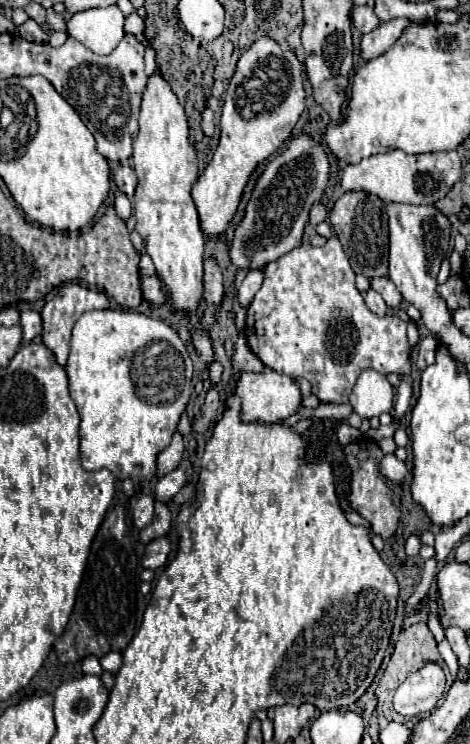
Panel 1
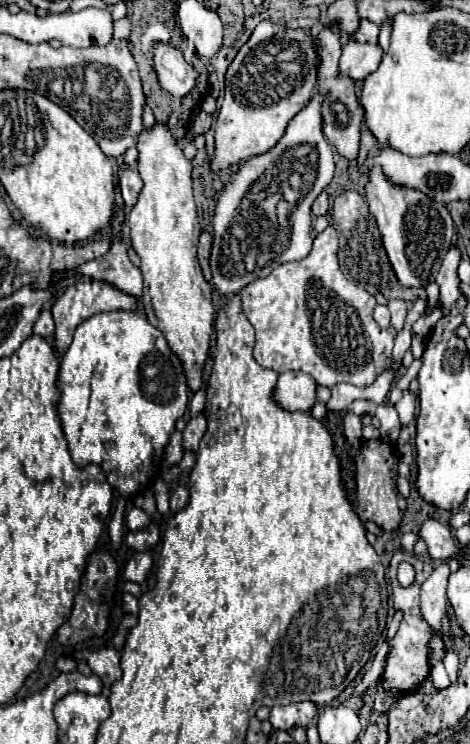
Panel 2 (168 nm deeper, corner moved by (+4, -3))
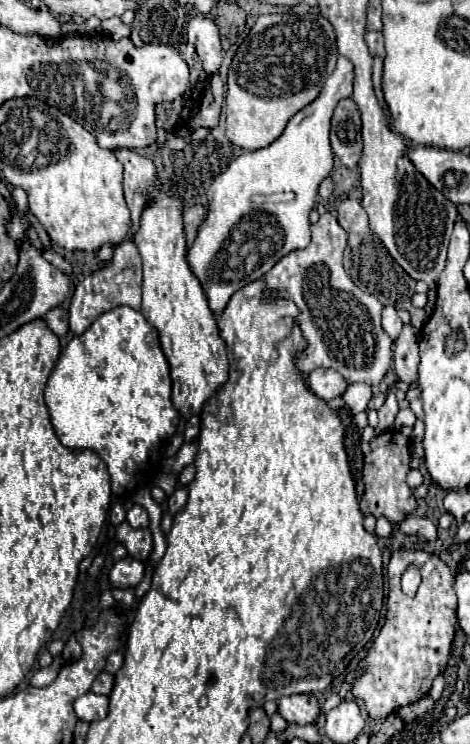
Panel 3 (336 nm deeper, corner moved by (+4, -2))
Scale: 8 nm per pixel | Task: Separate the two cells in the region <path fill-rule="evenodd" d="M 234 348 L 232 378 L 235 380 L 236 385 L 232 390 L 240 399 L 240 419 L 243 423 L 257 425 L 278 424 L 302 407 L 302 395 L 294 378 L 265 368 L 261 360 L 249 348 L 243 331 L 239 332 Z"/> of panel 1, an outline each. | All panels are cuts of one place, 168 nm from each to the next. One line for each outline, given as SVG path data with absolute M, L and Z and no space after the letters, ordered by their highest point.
M243 331L239 332L234 348L235 352L232 356L233 380L240 378L240 374L243 374L245 371L258 374L265 370L265 365L263 365L261 360L249 348L246 335Z
M265 368L262 373L258 374L245 371L240 374L240 378L235 379L235 384L232 390L240 399L240 419L243 423L278 424L302 407L302 395L294 378L272 369Z

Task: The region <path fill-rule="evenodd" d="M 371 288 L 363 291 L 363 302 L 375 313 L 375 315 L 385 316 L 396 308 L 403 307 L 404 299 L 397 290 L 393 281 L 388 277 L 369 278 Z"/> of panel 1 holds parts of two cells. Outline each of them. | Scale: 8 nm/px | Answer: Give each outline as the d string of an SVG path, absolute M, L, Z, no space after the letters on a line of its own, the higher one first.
M373 277L369 278L371 282L371 288L373 291L377 291L384 299L384 304L388 305L389 310L395 311L396 308L403 307L404 299L397 290L393 281L388 277Z
M367 289L361 293L363 296L363 302L367 307L375 313L375 315L385 316L390 313L388 305L384 304L384 299L373 289Z

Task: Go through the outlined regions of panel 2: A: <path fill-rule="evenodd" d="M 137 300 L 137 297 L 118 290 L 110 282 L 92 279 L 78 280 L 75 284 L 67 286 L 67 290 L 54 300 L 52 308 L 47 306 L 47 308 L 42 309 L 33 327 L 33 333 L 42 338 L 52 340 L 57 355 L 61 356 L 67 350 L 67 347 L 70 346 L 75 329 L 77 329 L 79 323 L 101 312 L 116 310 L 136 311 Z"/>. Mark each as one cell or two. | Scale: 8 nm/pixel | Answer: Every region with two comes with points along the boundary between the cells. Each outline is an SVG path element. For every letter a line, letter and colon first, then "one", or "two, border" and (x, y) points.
A: two, border (51, 308), (50, 312), (55, 325), (52, 340)

